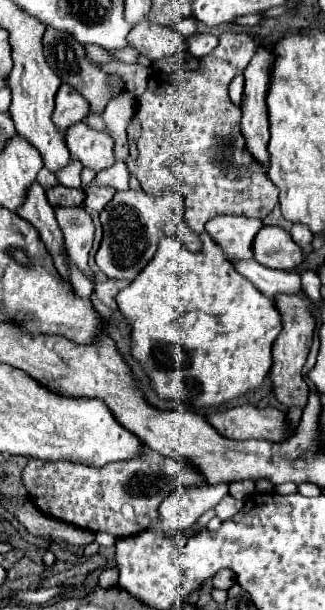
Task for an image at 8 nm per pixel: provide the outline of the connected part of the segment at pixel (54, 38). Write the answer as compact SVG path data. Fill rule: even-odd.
M50 27L46 29L46 35L42 39L44 43L44 55L46 55L46 61L48 65L60 75L62 81L66 81L68 85L76 87L90 103L90 109L92 111L104 111L106 103L116 95L116 93L110 93L108 89L108 75L102 73L94 63L90 63L84 55L84 47L80 43L76 43L74 39L70 39L70 35L62 35L60 31L50 31Z

